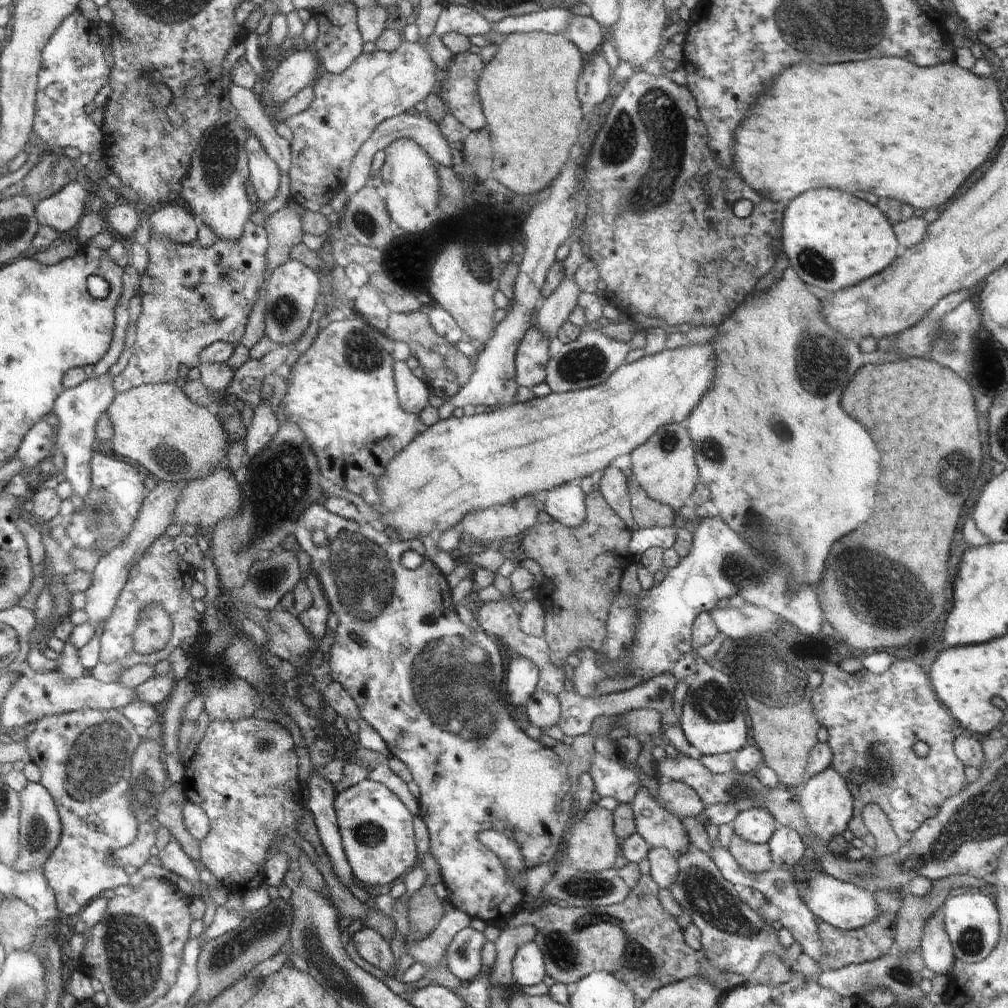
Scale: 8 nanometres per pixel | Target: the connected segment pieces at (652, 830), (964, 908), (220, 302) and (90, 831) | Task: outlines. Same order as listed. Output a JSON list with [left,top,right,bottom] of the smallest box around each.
[[631,788,691,854],[941,891,998,963],[115,221,267,393],[27,709,143,920]]

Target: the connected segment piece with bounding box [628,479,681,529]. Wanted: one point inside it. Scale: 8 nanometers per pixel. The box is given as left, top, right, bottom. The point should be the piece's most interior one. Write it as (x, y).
(646, 512)

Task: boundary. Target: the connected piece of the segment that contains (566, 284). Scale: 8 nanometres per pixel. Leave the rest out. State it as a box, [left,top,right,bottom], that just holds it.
[534,278,579,342]

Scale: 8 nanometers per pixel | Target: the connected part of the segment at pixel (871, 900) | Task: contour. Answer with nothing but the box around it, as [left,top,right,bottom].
[802,870,884,930]

